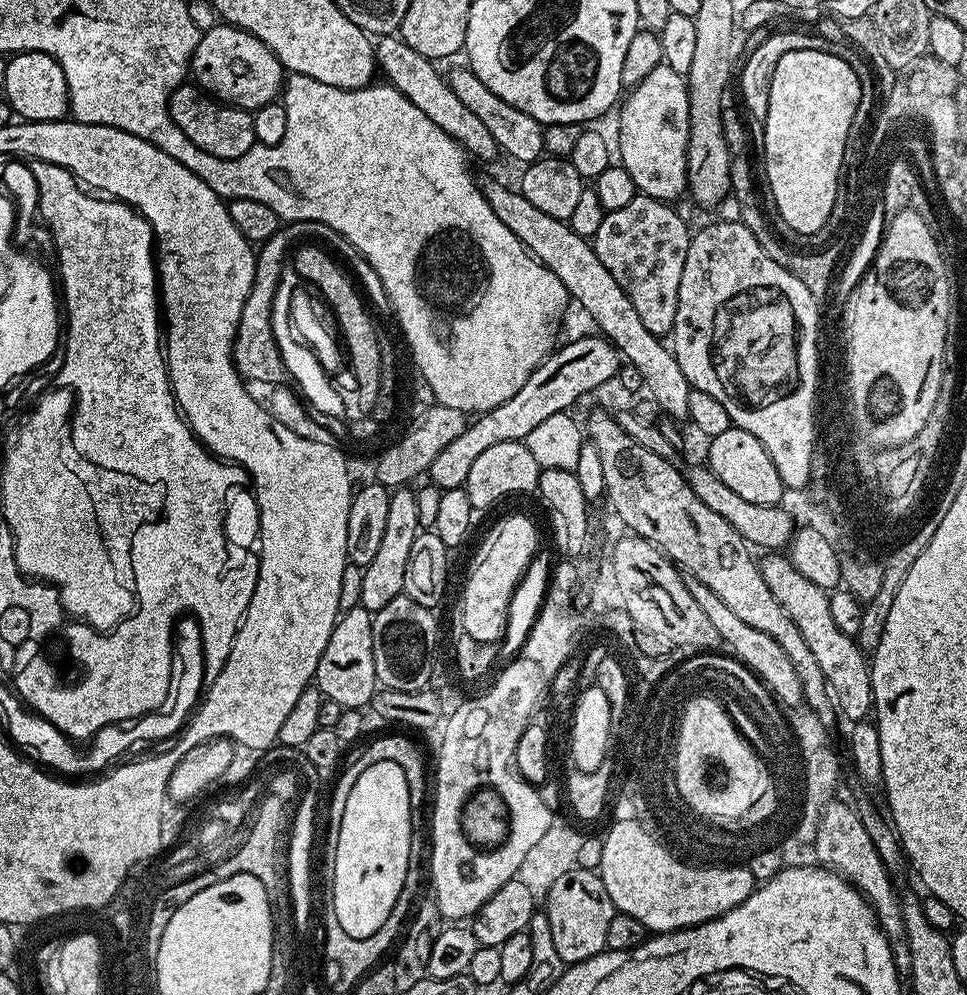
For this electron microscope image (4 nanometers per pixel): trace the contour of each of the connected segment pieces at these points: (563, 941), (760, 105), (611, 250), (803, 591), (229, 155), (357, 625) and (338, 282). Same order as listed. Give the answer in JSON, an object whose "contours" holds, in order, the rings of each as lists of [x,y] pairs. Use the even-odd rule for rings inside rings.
{"contours":[[[[577,866],[569,867],[548,887],[542,900],[542,912],[548,915],[548,932],[552,935],[555,959],[565,965],[577,964],[605,951],[609,947],[608,931],[612,928],[612,919],[618,916],[600,875]]],[[[815,31],[812,32],[772,32],[748,57],[744,60],[744,65],[739,65],[738,80],[740,76],[740,96],[744,99],[743,111],[756,119],[756,122],[763,122],[768,116],[768,107],[770,106],[770,86],[774,82],[774,70],[778,70],[778,62],[794,50],[822,50],[826,54],[834,54],[838,58],[842,58],[846,62],[846,66],[850,66],[850,70],[854,70],[854,74],[858,74],[858,80],[864,79],[867,85],[871,85],[868,74],[872,69],[866,69],[863,66],[863,59],[860,53],[853,47],[851,43],[839,40],[838,42],[830,42],[823,40]]],[[[637,194],[622,210],[605,212],[598,234],[590,240],[591,251],[614,274],[614,282],[626,290],[626,298],[638,310],[646,330],[661,338],[671,333],[676,321],[682,270],[693,238],[687,222],[672,208],[671,203]]],[[[768,554],[765,556],[768,557],[759,561],[762,578],[766,582],[766,586],[770,586],[770,594],[774,594],[774,598],[783,606],[786,614],[790,614],[794,626],[798,626],[798,630],[802,630],[802,638],[806,638],[806,646],[810,646],[810,651],[813,652],[818,666],[822,666],[822,674],[828,679],[828,686],[831,695],[834,697],[835,707],[839,711],[841,708],[842,711],[848,712],[849,721],[859,722],[869,719],[874,708],[870,660],[853,637],[842,634],[842,630],[838,630],[838,625],[834,623],[834,617],[830,615],[829,593],[816,586],[814,582],[810,582],[810,579],[806,578],[801,571],[796,570],[787,555]]],[[[183,84],[177,87],[168,100],[168,113],[174,119],[175,125],[199,149],[223,160],[241,157],[257,143],[251,111],[208,97],[197,85]]],[[[359,606],[343,613],[330,634],[330,642],[326,642],[326,650],[322,650],[322,658],[318,658],[315,687],[320,689],[324,699],[338,702],[345,709],[367,709],[378,691],[374,670],[372,618],[373,613]]],[[[308,242],[305,248],[295,249],[294,252],[294,265],[304,282],[309,284],[312,283],[318,291],[324,295],[324,300],[326,303],[332,307],[332,312],[336,315],[336,321],[334,321],[335,327],[340,328],[342,338],[344,343],[342,345],[343,351],[346,353],[346,359],[348,364],[356,364],[356,377],[360,379],[360,392],[364,392],[364,405],[369,408],[369,410],[374,410],[374,402],[378,398],[378,386],[380,385],[380,379],[382,378],[382,350],[380,349],[380,342],[382,339],[381,333],[376,333],[376,324],[372,321],[372,316],[368,313],[368,308],[364,305],[364,300],[362,297],[356,293],[357,285],[354,283],[352,285],[352,280],[347,276],[349,273],[345,271],[343,267],[339,268],[326,253],[323,252],[325,249],[323,247],[315,248],[315,243]]]]}

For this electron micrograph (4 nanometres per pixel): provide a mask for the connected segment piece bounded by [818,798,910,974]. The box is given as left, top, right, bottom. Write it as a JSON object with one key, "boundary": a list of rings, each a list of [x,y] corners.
{"boundary":[[[834,799],[825,813],[824,824],[821,825],[818,865],[831,868],[839,876],[848,880],[868,899],[868,904],[876,912],[876,921],[892,947],[892,957],[896,963],[896,971],[908,974],[910,970],[910,946],[906,936],[906,922],[902,920],[901,893],[892,885],[893,876],[889,868],[878,858],[878,850],[874,850],[874,842],[870,834],[866,834],[866,826],[862,826],[857,809],[843,804],[843,799]]]}

